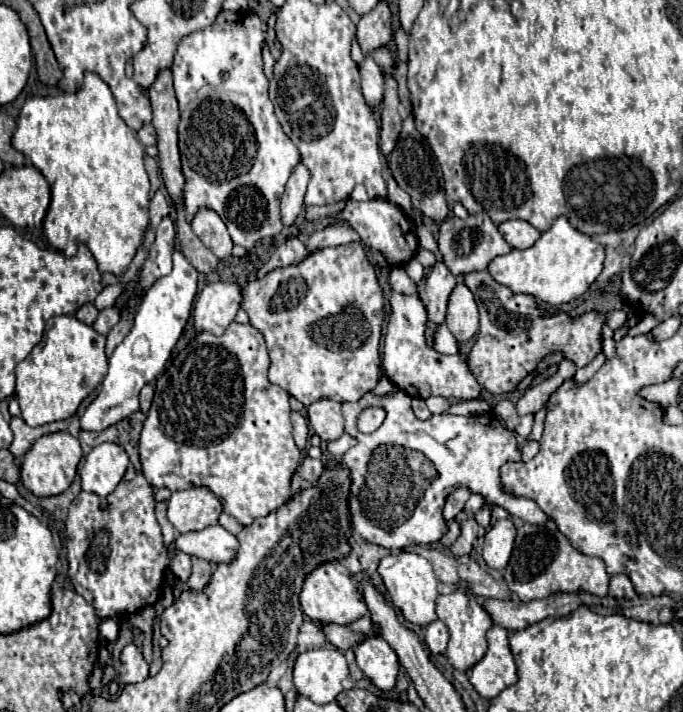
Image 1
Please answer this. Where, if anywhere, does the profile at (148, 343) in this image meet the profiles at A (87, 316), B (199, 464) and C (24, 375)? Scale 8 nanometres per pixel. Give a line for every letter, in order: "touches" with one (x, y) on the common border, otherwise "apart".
A: apart
B: touches (164, 369)
C: touches (104, 377)

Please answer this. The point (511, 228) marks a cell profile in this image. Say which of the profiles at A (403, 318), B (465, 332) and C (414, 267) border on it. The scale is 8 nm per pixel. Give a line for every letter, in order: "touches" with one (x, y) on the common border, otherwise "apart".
A: apart
B: apart
C: apart

